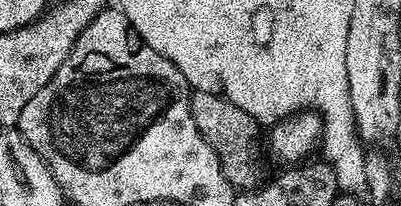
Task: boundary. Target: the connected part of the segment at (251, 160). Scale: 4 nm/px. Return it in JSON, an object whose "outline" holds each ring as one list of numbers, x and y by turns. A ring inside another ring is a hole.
{"outline":[[194,92,190,97,190,105,196,130,200,130,208,146,212,146,216,158,220,158,224,178,228,178,235,190,253,190,259,187,258,139,261,136,263,139,264,132,255,116,240,110,240,106,235,106,233,102,228,102,228,98,207,92]]}

